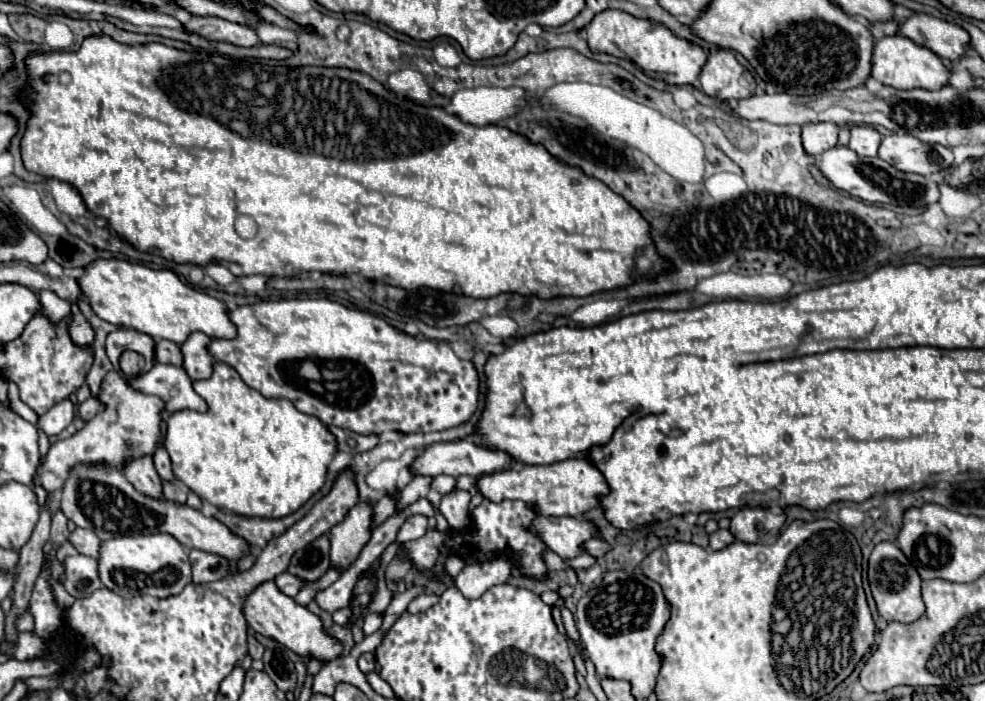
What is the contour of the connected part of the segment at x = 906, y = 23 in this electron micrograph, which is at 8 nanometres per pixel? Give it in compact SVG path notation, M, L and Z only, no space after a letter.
M913 14L899 24L899 32L943 60L955 62L969 48L969 34L951 22L929 14Z

